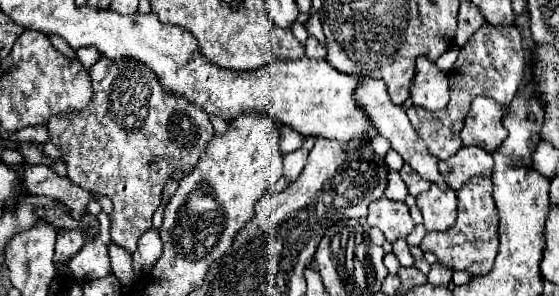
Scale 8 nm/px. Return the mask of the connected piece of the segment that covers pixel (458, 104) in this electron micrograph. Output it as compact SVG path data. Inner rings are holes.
M483 26L479 28L469 42L461 48L461 54L455 62L455 66L449 70L449 88L451 88L451 100L445 110L441 112L429 112L419 106L411 106L409 120L413 128L417 128L421 140L431 148L431 154L439 160L451 158L461 146L461 130L463 130L463 118L469 112L471 100L479 94L489 96L501 104L511 104L513 96L517 94L517 88L523 80L525 70L525 56L521 48L521 36L515 26Z

